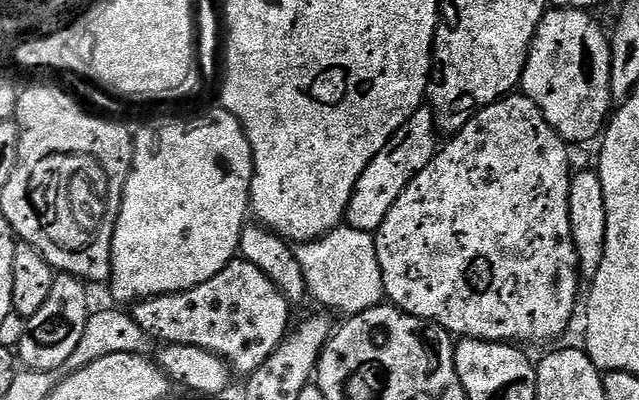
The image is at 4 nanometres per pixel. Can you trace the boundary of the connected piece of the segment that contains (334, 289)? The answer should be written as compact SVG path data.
M338 228L317 239L316 242L300 243L295 253L299 268L303 270L303 280L308 297L310 299L313 297L321 305L318 307L329 312L338 310L341 316L352 316L367 312L386 301L383 272L379 268L379 256L377 255L377 240L370 231Z

